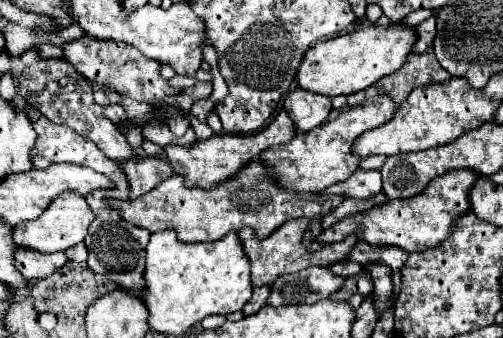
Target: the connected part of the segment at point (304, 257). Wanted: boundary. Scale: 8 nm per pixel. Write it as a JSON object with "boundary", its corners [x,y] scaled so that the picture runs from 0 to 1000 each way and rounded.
{"boundary":[[[592,645],[592,651],[577,651],[577,657],[565,657],[553,680],[545,680],[545,692],[537,692],[533,704],[525,710],[513,710],[505,698],[505,680],[501,675],[481,675],[473,680],[473,704],[481,710],[481,734],[485,734],[485,751],[493,757],[497,781],[501,781],[501,846],[513,852],[513,846],[533,846],[541,840],[553,817],[565,817],[565,811],[581,811],[581,805],[592,805],[592,799],[604,799],[612,787],[660,787],[676,769],[688,769],[688,757],[696,751],[696,740],[704,734],[708,710],[700,698],[684,704],[680,716],[672,722],[648,722],[640,740],[632,746],[612,746],[604,728],[600,728],[600,698],[604,686],[612,680],[612,663],[616,651],[612,645]]]}

